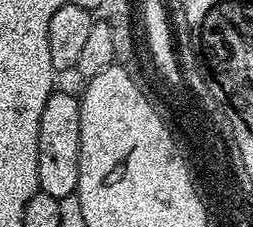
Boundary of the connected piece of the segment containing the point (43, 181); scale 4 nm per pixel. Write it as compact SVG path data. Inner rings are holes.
M55 90L44 102L44 114L40 114L40 134L38 135L38 186L44 194L52 194L60 202L65 196L73 197L78 191L80 178L80 100L70 92Z

